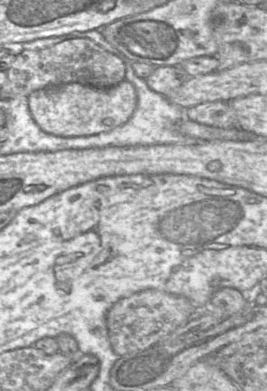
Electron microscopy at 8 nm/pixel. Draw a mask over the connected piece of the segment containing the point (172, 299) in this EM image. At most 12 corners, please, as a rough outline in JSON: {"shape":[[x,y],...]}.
{"shape":[[149,289],[107,312],[120,357],[141,352],[206,308]]}

